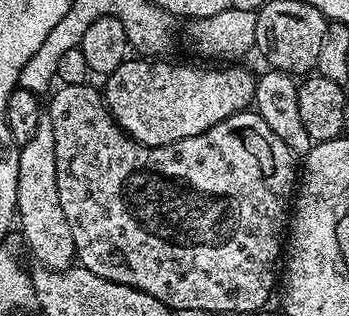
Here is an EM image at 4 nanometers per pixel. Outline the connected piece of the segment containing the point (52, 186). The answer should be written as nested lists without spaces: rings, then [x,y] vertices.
[[[39,112],[32,139],[28,139],[28,143],[24,143],[18,150],[16,203],[16,221],[22,224],[22,237],[35,257],[34,261],[49,270],[65,270],[73,266],[76,261],[74,240],[68,219],[64,219],[56,187],[56,131],[52,131],[49,112]]]

